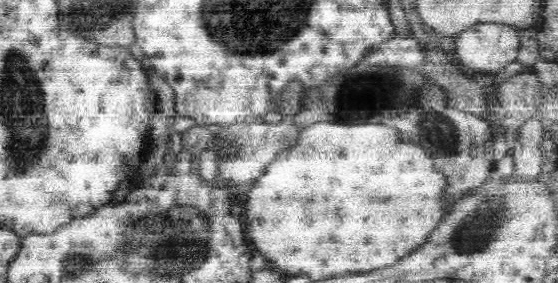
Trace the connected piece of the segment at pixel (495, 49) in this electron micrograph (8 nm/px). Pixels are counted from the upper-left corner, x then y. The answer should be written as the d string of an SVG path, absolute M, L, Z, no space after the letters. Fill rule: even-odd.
M476 21L475 24L471 24L463 32L457 34L457 39L455 39L456 58L460 64L468 69L473 69L476 72L496 73L505 68L507 64L517 60L517 54L521 48L521 31L525 29L527 27L522 28L517 24L503 24L502 21Z

